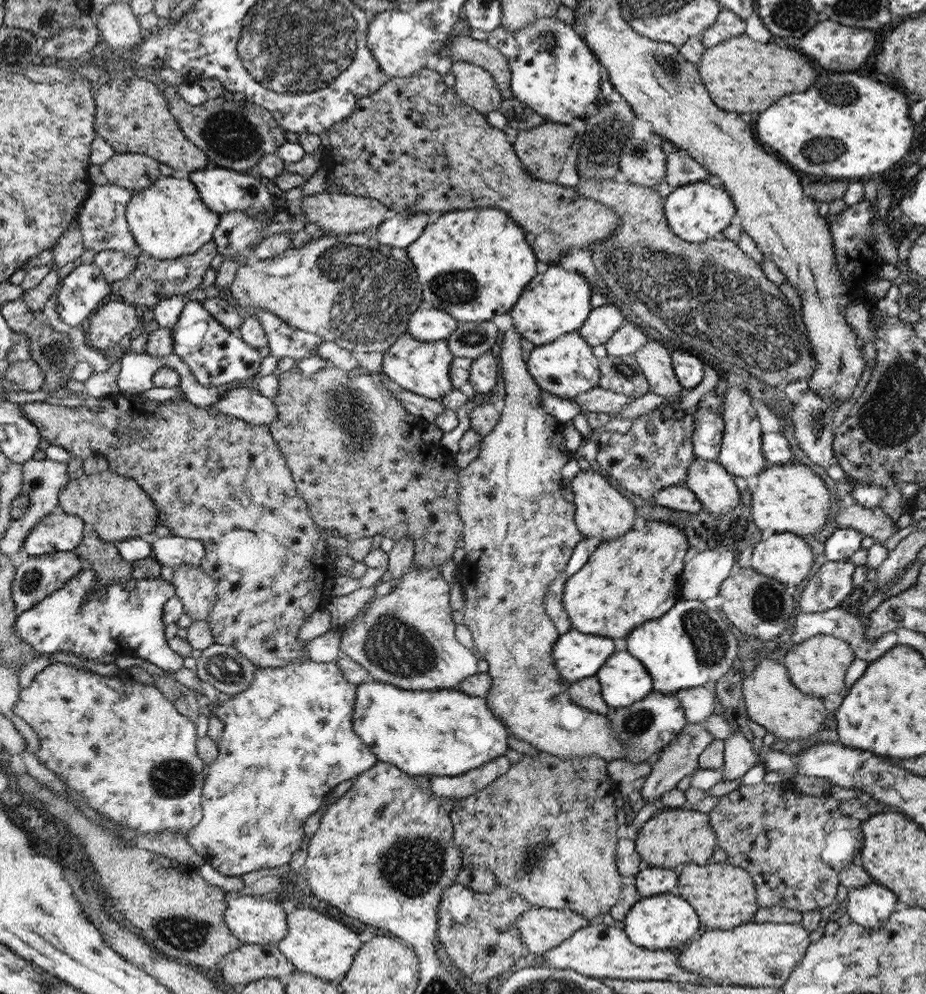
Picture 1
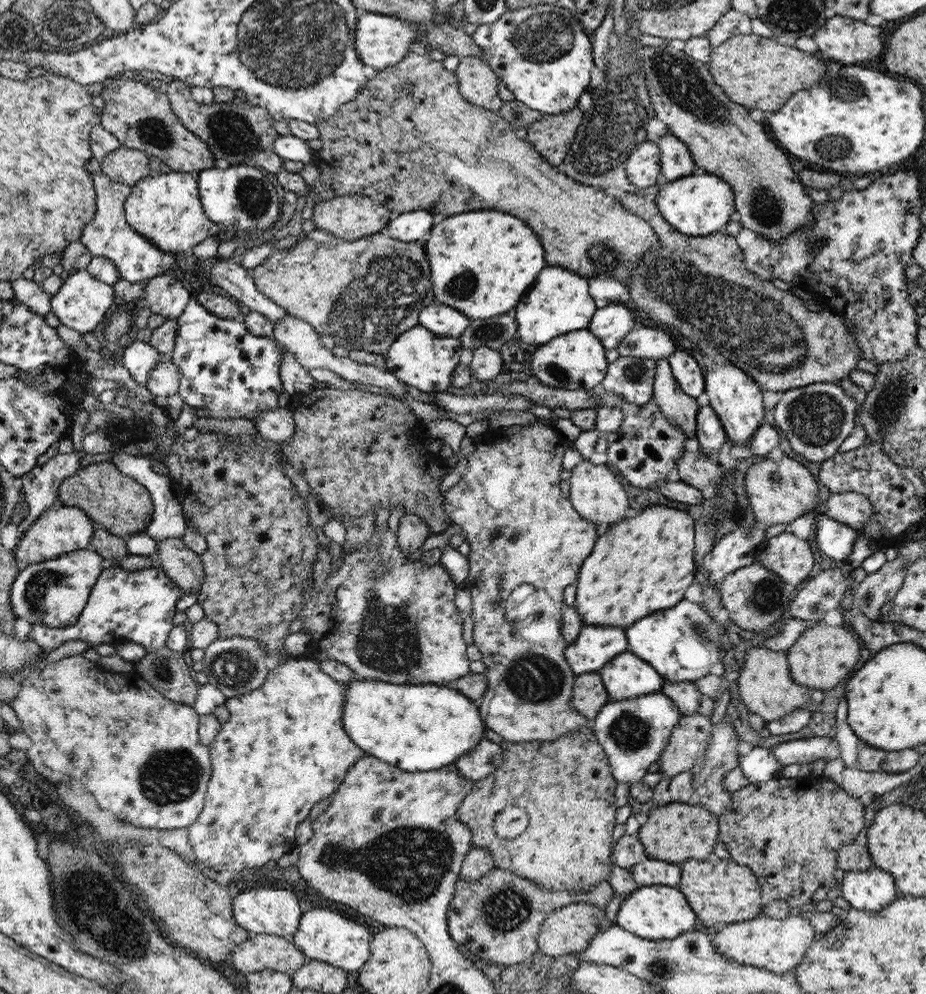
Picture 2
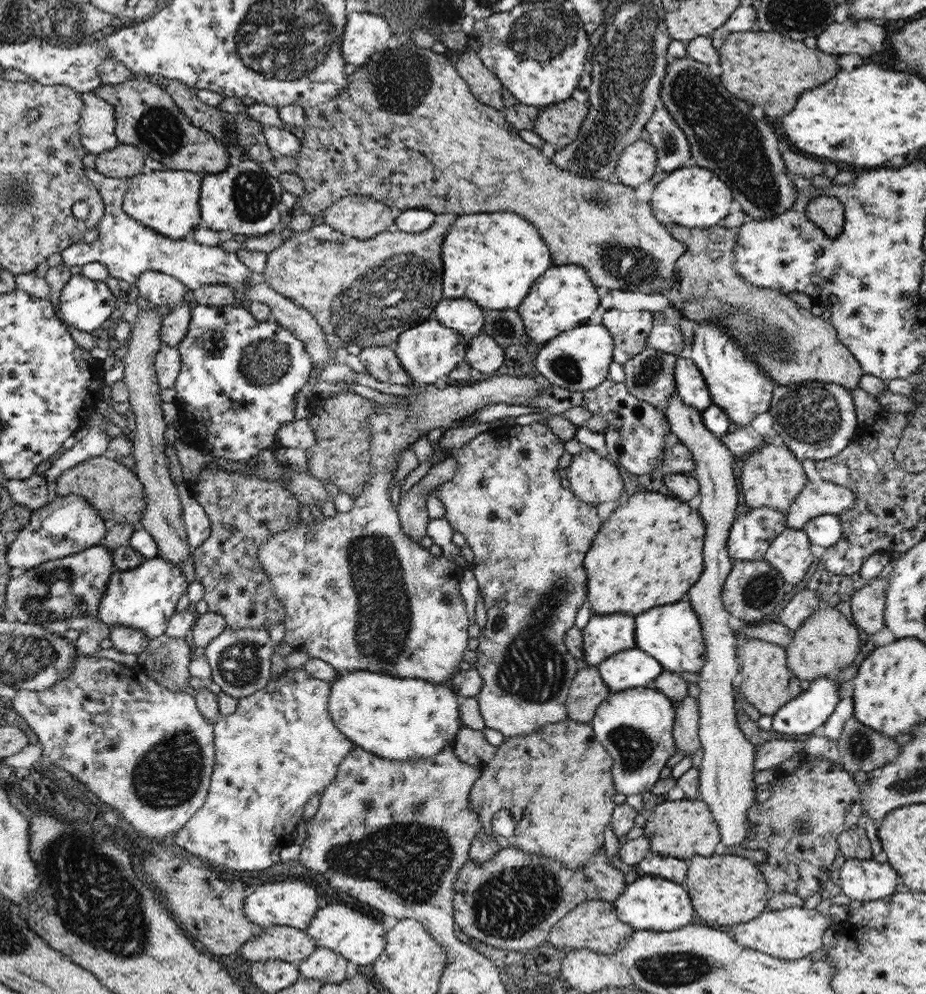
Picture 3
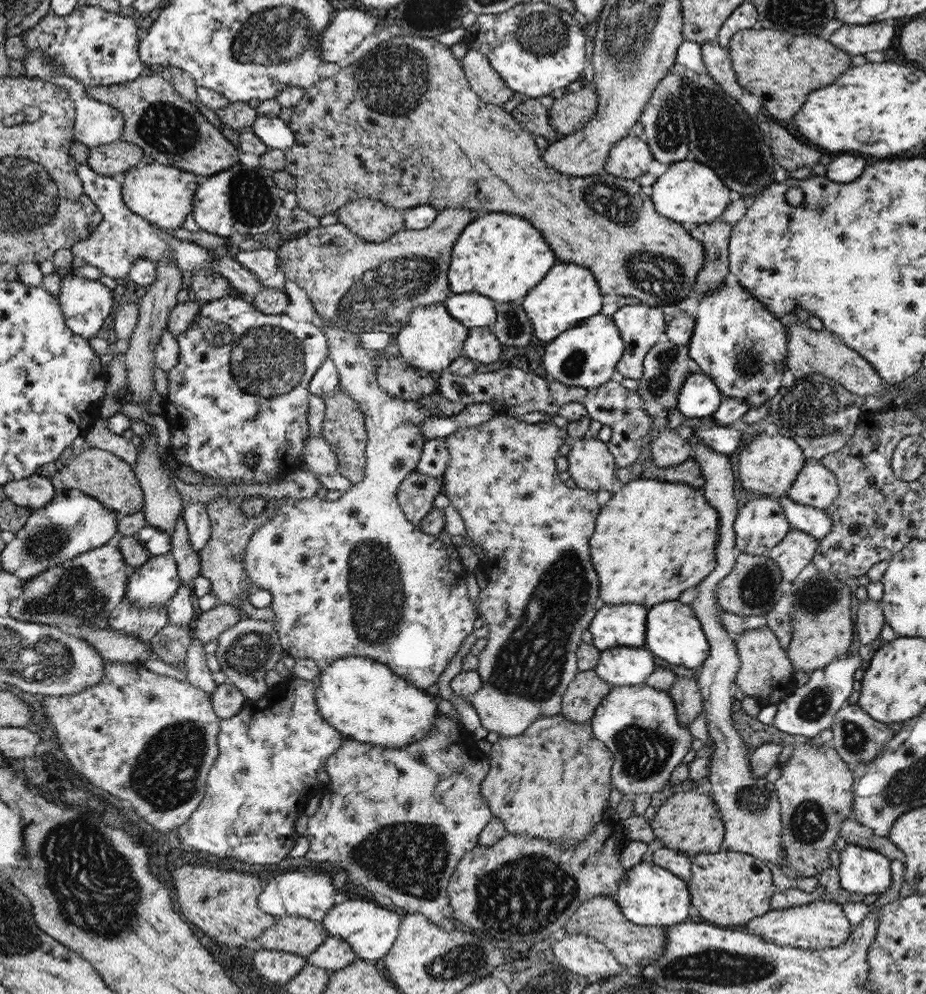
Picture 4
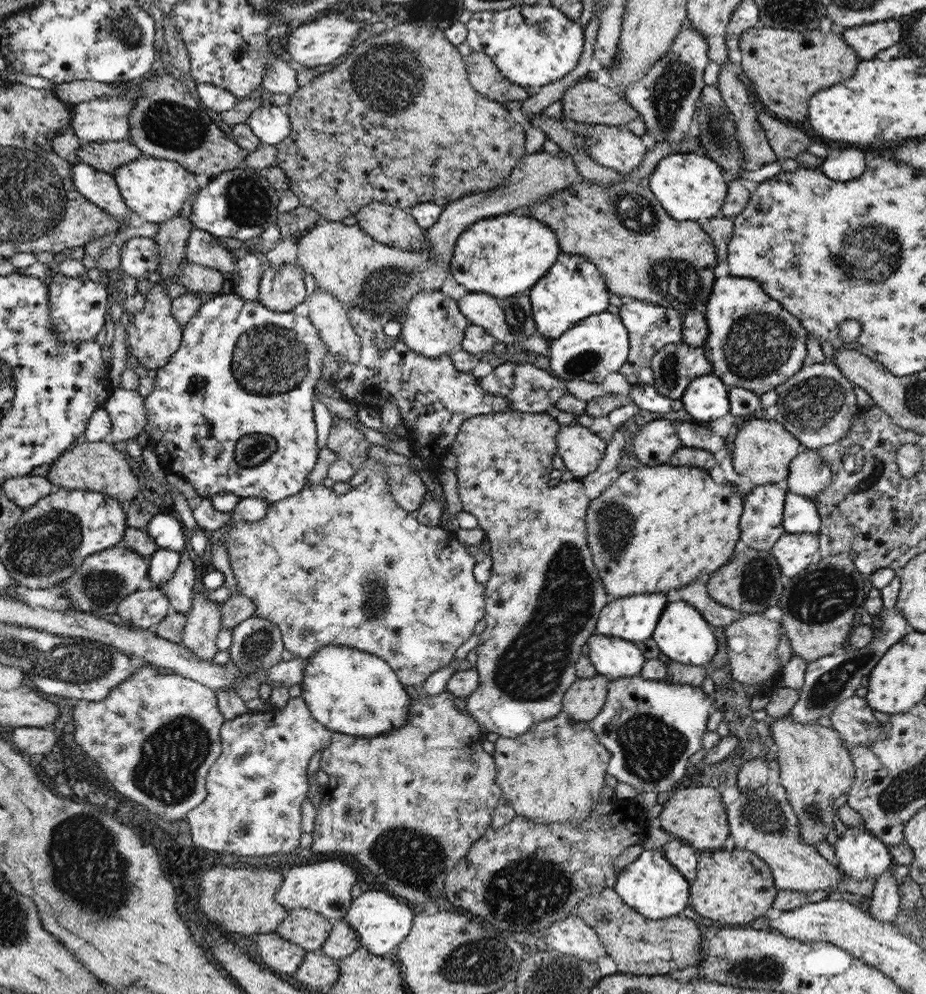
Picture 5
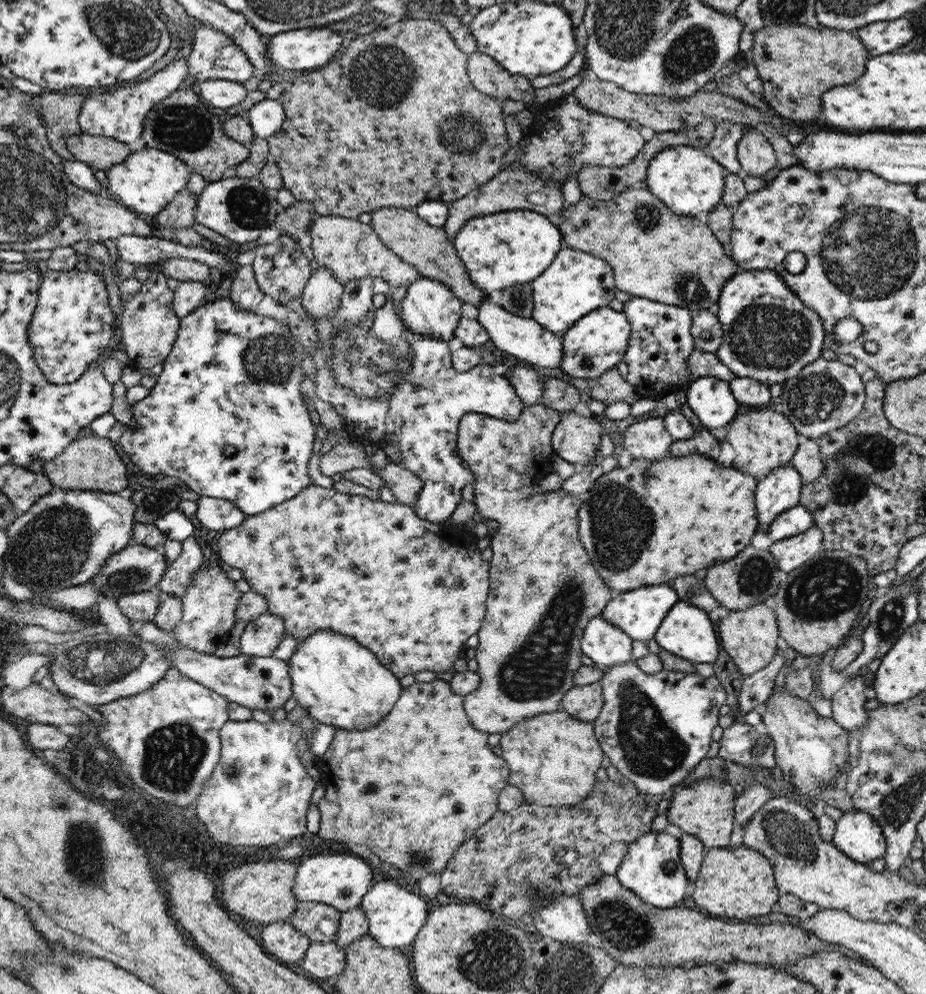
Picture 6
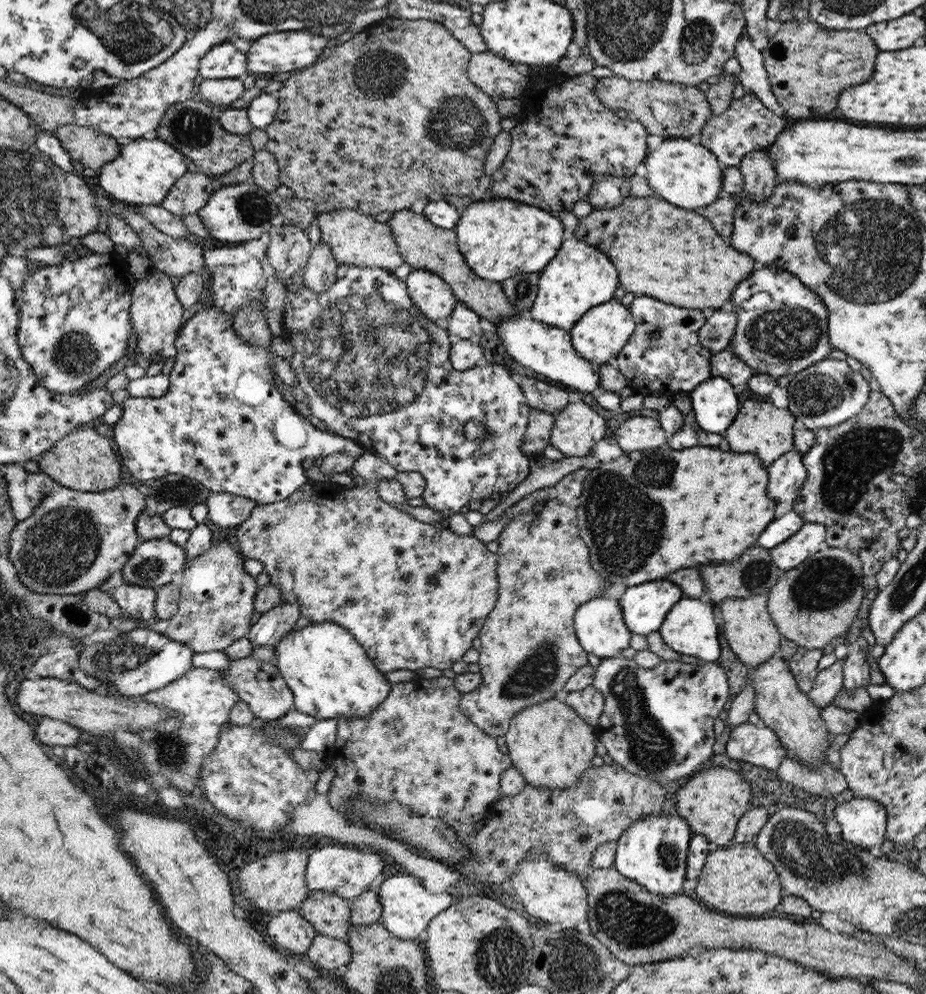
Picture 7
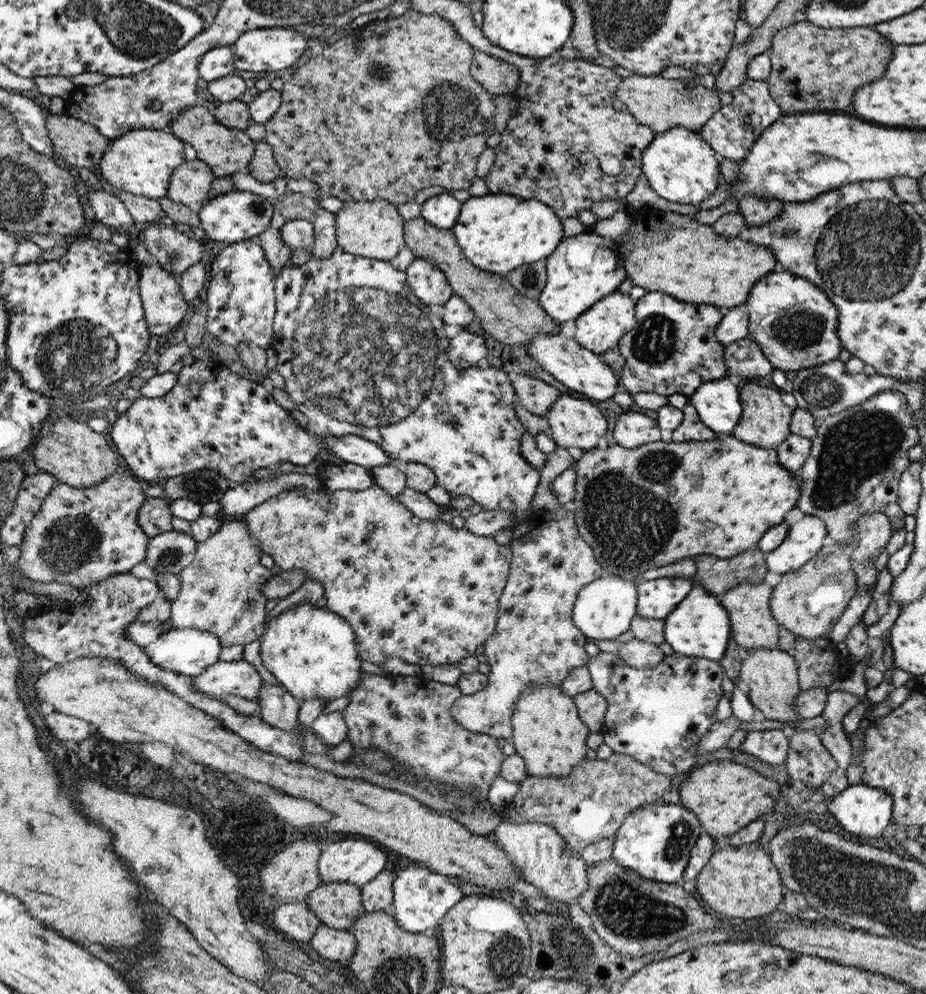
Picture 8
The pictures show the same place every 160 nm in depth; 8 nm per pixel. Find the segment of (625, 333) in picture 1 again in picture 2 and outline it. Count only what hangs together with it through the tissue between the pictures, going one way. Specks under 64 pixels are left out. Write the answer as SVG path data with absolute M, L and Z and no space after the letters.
M649 325L634 326L617 346L619 356L667 359L678 350L677 341L670 332Z

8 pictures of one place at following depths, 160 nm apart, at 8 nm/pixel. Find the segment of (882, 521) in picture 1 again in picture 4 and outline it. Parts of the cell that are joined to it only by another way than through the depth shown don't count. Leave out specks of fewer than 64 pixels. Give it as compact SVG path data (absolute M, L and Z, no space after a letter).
M810 459L790 487L788 497L798 504L825 510L838 495L835 474L819 461Z

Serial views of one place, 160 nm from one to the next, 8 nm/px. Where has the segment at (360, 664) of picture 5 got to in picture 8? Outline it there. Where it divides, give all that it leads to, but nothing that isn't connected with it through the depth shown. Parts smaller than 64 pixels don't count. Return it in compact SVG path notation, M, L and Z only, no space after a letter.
M299 604L286 612L281 612L272 621L265 622L265 632L262 633L260 643L260 658L263 665L276 677L278 683L298 700L321 698L325 702L332 702L342 696L350 696L360 685L361 674L360 654L357 650L356 634L349 621L329 609L318 608L315 604Z

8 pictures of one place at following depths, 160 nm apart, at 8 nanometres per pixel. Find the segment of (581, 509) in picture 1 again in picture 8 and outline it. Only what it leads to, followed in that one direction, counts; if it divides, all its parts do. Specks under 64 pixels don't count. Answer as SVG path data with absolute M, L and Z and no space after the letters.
M562 393L545 416L557 446L590 450L608 432L606 418L583 396Z

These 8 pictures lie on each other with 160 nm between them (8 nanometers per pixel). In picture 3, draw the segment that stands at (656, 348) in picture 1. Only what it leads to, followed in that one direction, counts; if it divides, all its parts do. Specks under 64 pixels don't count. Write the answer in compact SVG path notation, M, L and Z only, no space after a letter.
M677 392L673 398L670 398L665 407L670 430L676 434L679 442L693 454L695 462L693 475L699 482L699 494L701 496L701 504L698 511L704 517L706 524L706 540L704 542L705 570L701 578L689 590L689 603L693 605L693 608L697 611L697 615L700 617L702 633L705 636L706 657L708 658L708 662L705 663L705 666L699 672L701 681L698 683L698 686L700 686L698 708L701 716L699 720L699 739L704 749L704 756L702 756L699 768L700 799L706 801L706 804L712 810L713 816L716 818L717 824L721 827L722 846L738 846L744 842L744 839L747 839L751 831L751 824L747 822L747 816L749 815L747 810L751 807L752 803L756 804L755 786L757 784L754 783L753 777L756 772L754 763L757 750L741 731L735 715L735 700L737 699L735 694L737 692L737 679L740 674L740 666L736 664L737 647L734 645L736 642L736 633L732 631L730 622L728 622L731 614L724 608L721 599L725 580L733 567L733 561L727 551L727 540L732 523L738 517L737 477L732 469L732 464L734 464L736 456L734 456L722 440L716 438L704 426L701 412L696 410L692 405L688 406Z

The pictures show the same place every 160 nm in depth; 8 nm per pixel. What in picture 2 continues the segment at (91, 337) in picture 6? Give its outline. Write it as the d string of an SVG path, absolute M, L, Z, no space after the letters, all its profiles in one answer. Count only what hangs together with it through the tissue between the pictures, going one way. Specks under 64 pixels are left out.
M78 269L71 272L67 280L64 280L60 290L51 295L51 311L58 317L61 324L76 330L81 334L94 330L106 316L108 308L114 302L114 289L112 285L97 280L90 276L86 269Z

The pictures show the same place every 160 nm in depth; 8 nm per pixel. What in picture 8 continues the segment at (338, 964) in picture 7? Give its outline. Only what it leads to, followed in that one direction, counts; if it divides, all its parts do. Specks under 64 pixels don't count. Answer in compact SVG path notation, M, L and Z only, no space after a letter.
M323 924L309 942L322 958L334 962L348 963L357 948L357 937L353 933Z

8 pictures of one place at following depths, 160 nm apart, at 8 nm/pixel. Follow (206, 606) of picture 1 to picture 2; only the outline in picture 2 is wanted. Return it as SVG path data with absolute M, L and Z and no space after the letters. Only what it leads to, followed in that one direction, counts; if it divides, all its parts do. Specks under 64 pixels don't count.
M165 538L157 541L157 552L161 566L167 575L183 590L183 593L199 594L204 578L204 557L192 552L181 539Z

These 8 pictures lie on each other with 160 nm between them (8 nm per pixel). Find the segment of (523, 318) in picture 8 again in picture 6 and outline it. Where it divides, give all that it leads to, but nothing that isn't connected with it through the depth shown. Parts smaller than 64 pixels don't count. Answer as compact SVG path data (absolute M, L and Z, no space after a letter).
M397 207L380 208L371 213L373 228L376 229L380 239L388 245L398 256L408 264L413 264L422 277L440 281L461 298L466 304L480 308L482 302L490 298L488 293L478 289L477 284L470 278L470 272L463 261L453 241L443 227L435 227L424 218L418 217L413 209Z

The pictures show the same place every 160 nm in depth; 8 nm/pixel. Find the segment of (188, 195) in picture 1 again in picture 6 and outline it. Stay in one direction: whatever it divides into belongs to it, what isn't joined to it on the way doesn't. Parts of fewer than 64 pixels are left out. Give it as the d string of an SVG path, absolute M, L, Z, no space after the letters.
M145 146L143 150L132 152L124 163L111 167L101 176L109 195L118 203L130 208L131 212L138 212L139 216L153 220L174 201L174 194L186 189L190 170L186 170L185 162L172 153Z

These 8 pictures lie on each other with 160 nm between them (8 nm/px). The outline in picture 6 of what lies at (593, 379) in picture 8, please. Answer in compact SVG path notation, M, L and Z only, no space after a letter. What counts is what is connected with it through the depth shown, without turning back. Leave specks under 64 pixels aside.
M490 297L482 302L477 321L487 330L490 343L496 344L507 354L520 358L523 362L534 364L539 368L558 368L563 357L561 334L546 330L532 318L510 314L498 301Z

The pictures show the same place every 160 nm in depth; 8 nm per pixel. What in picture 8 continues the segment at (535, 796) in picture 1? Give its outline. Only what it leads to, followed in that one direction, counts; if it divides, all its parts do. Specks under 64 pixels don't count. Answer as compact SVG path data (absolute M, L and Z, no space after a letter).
M542 685L532 687L528 693L522 695L516 701L516 710L512 718L513 735L511 741L514 743L516 753L524 758L525 768L528 776L566 776L572 774L573 768L586 759L586 738L588 728L585 721L580 717L577 705L568 693L565 693L561 685Z

